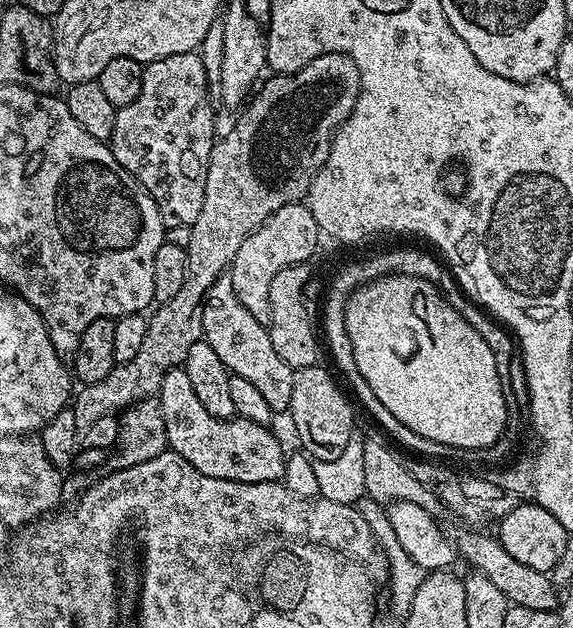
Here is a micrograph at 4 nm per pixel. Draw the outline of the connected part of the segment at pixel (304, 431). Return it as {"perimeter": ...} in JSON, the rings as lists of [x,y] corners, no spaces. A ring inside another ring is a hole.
{"perimeter":[[[325,365],[309,366],[297,371],[292,384],[292,400],[288,417],[294,421],[294,430],[302,441],[301,449],[311,459],[334,460],[344,451],[348,438],[356,430],[354,410],[346,399],[347,391],[338,387],[339,379],[329,374]]]}

